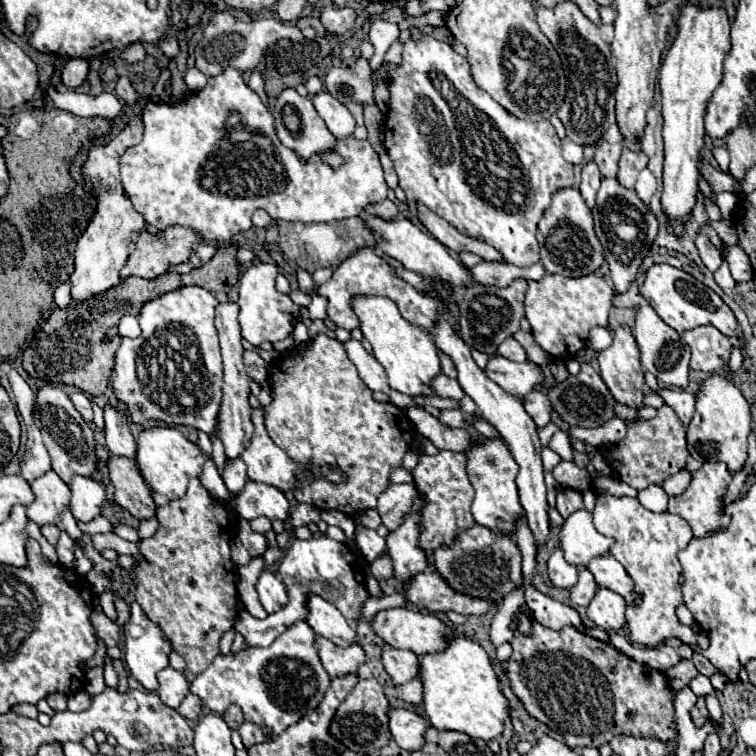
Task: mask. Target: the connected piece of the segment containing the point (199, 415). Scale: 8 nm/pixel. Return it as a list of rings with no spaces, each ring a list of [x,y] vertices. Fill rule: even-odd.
[[[196,285],[180,287],[176,291],[164,293],[162,297],[148,301],[140,311],[140,329],[142,335],[136,339],[124,337],[114,363],[114,393],[120,401],[128,405],[128,411],[136,423],[144,423],[148,419],[162,421],[166,425],[190,425],[200,431],[212,435],[218,419],[220,405],[220,385],[222,385],[222,359],[218,333],[214,327],[214,307],[216,297]]]

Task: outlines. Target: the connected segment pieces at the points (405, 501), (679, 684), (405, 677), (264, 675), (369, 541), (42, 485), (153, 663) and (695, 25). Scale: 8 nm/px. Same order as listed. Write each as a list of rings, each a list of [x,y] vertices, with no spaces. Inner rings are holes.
[[[412,483],[404,485],[390,485],[378,499],[378,513],[382,517],[382,525],[386,525],[390,531],[394,531],[404,515],[410,511],[412,499],[416,495],[416,487]]]
[[[682,659],[676,667],[670,667],[670,669],[666,671],[668,683],[672,683],[672,689],[674,689],[674,691],[680,691],[682,687],[686,687],[696,673],[698,673],[698,671],[696,671],[694,663],[688,659]]]
[[[386,645],[382,649],[382,663],[394,685],[408,683],[418,675],[418,655],[414,651],[400,651]]]
[[[300,621],[278,635],[266,649],[244,649],[236,659],[218,655],[212,665],[190,683],[190,691],[198,695],[210,711],[222,715],[230,705],[238,705],[246,721],[270,727],[272,733],[278,735],[314,711],[330,685],[330,675],[312,647],[314,637],[314,631]]]
[[[356,523],[356,545],[362,549],[368,561],[374,561],[386,551],[386,541],[374,529],[368,529],[360,523]]]
[[[50,469],[42,477],[38,477],[34,483],[30,483],[36,499],[26,505],[26,515],[30,521],[38,525],[60,523],[60,513],[68,509],[70,503],[70,489],[68,485]]]
[[[134,601],[130,604],[131,616],[130,621],[124,625],[124,663],[126,669],[130,671],[130,675],[142,683],[142,687],[146,691],[158,691],[158,681],[156,681],[156,673],[164,667],[168,667],[168,655],[172,651],[170,641],[164,637],[164,633],[160,631],[158,625],[154,625],[146,613],[142,611],[142,607]]]
[[[686,3],[678,17],[678,35],[660,69],[662,89],[662,117],[664,117],[664,189],[662,207],[670,217],[670,233],[682,233],[682,223],[690,217],[690,211],[698,193],[698,155],[704,147],[704,109],[714,89],[724,75],[724,57],[730,49],[728,43],[730,21],[722,7],[698,7]]]

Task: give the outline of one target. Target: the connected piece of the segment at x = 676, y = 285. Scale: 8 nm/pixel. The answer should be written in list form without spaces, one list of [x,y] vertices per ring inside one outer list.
[[[664,263],[652,265],[646,271],[644,281],[640,283],[640,295],[654,307],[654,311],[662,317],[662,321],[668,323],[672,329],[676,329],[678,333],[684,333],[684,331],[700,327],[700,325],[712,325],[720,333],[736,335],[742,341],[740,327],[738,327],[736,317],[730,311],[730,307],[710,287],[702,285],[698,279],[694,279],[692,275],[688,275],[676,267],[670,267]]]

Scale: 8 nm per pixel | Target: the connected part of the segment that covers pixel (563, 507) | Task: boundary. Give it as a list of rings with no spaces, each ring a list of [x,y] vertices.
[[[562,487],[562,489],[558,491],[558,509],[560,509],[560,515],[562,515],[564,519],[568,519],[568,515],[572,515],[574,511],[584,509],[580,491],[574,491],[574,489],[570,489],[570,487]]]

